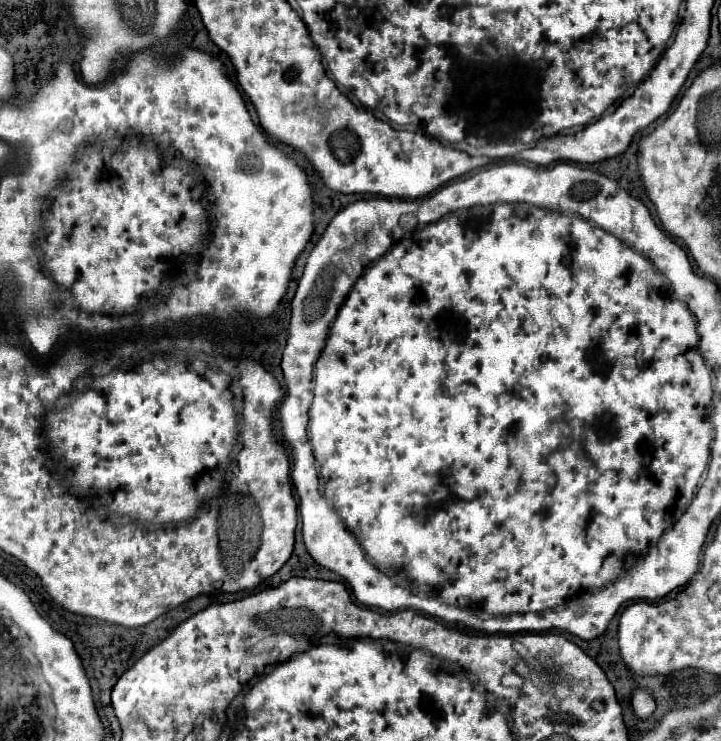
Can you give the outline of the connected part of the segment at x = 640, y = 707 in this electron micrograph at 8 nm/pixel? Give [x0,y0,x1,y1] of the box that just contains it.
[632,690,656,720]

